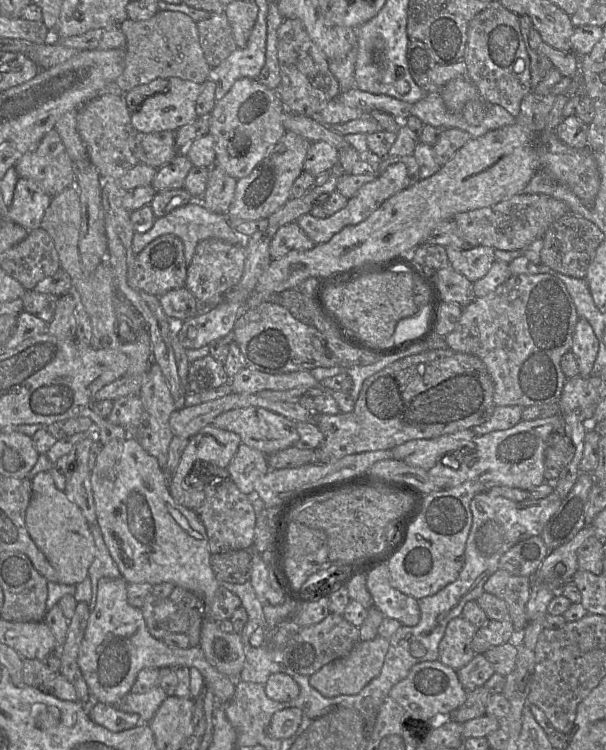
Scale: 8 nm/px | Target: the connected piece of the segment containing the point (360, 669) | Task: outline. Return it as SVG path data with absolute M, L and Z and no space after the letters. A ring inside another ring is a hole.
M377 636L372 640L359 641L345 657L336 659L309 677L310 685L326 698L358 694L380 672L389 649L389 639Z

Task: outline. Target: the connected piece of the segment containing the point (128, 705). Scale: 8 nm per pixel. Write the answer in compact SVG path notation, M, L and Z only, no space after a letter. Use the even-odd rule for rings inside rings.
M156 686L146 693L129 692L115 706L127 713L137 713L144 722L149 723L167 697L167 693Z

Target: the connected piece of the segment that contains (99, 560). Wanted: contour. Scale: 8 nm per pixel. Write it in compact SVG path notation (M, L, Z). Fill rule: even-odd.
M98 523L91 524L90 530L95 544L94 560L88 569L88 577L92 584L92 596L89 602L89 609L92 611L96 606L99 579L102 577L116 579L121 577L121 573L109 553Z

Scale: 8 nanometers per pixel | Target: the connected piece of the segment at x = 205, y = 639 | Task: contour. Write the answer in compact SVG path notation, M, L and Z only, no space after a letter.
M206 617L202 624L200 645L207 661L220 673L238 679L244 663L244 645L239 633L226 633Z

